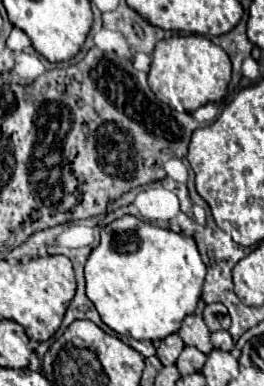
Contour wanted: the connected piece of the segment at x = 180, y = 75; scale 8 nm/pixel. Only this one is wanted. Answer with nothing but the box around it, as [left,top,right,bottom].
[148,36,232,112]

